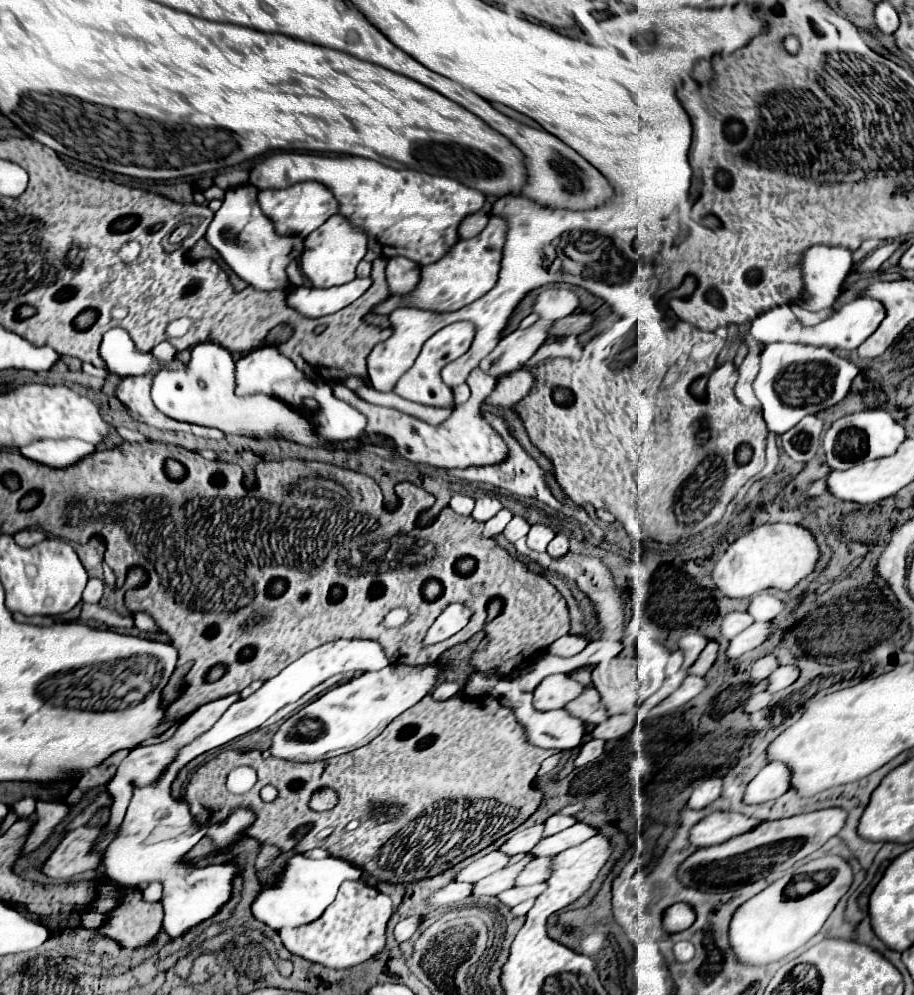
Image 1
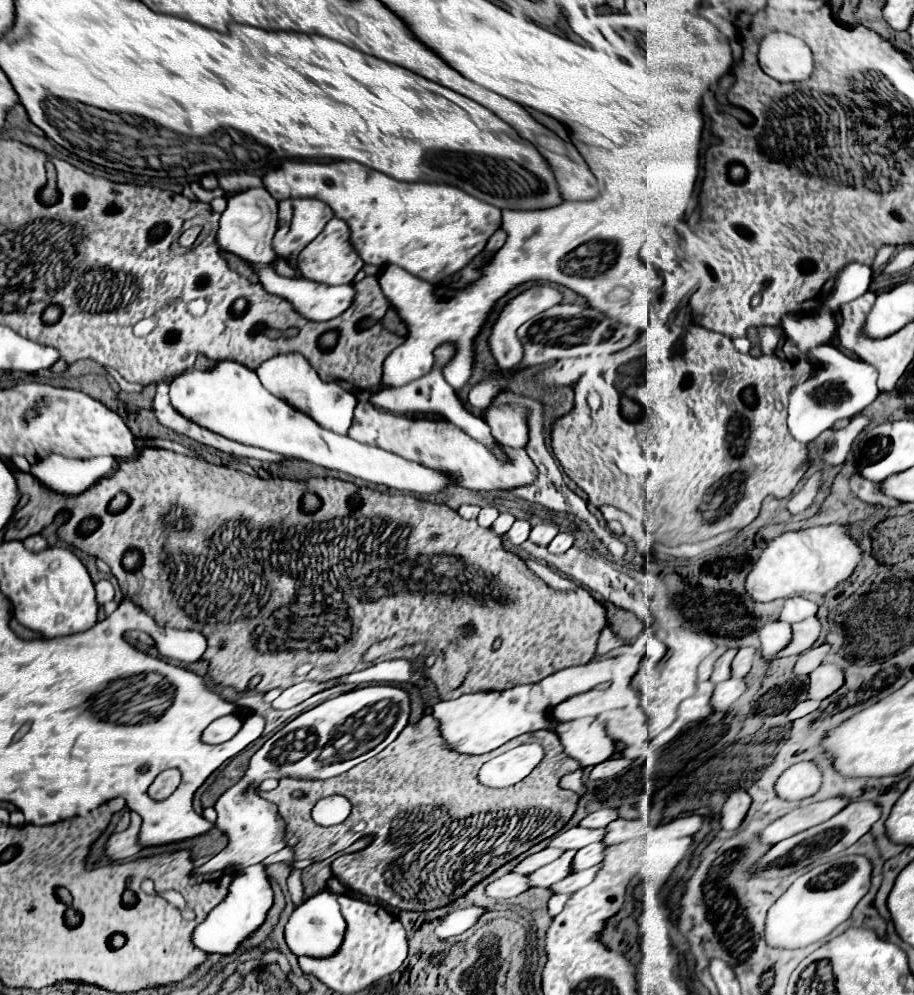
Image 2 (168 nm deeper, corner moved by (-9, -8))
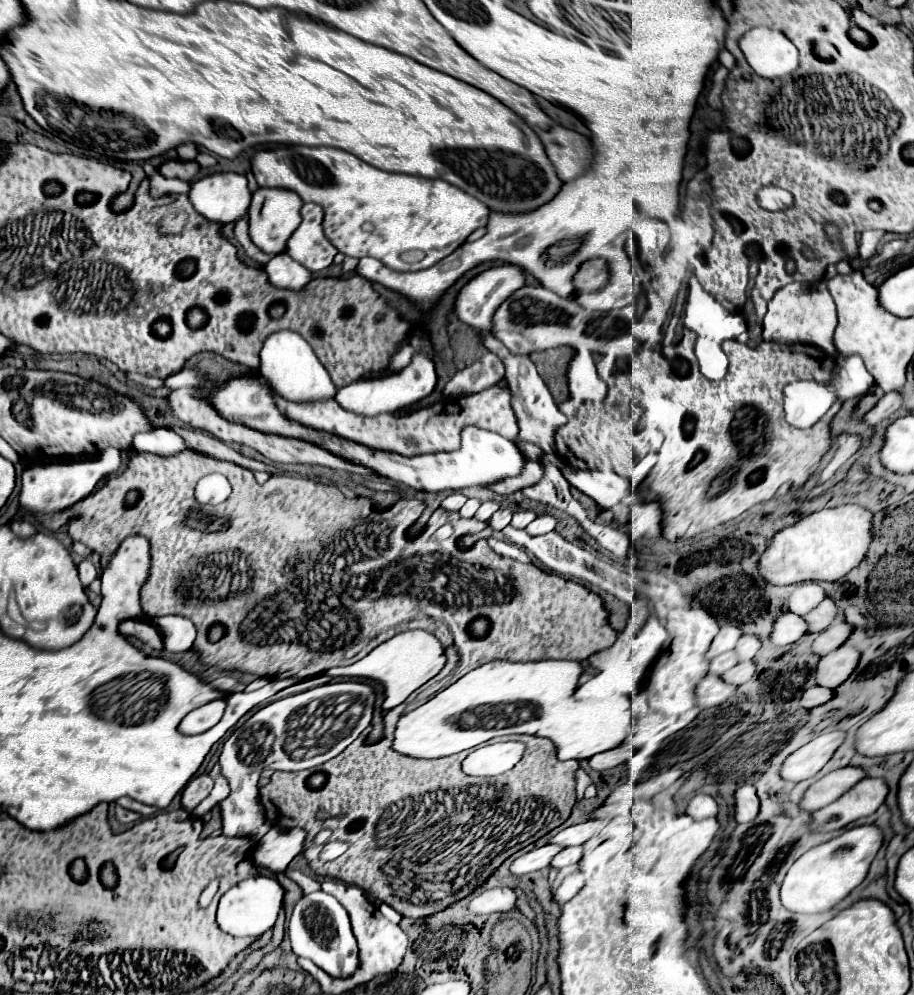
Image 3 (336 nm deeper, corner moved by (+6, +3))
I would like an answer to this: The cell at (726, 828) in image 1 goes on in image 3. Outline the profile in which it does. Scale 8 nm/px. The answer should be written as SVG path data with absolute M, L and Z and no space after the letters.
M844 767L832 771L808 787L808 791L800 801L800 809L812 813L824 805L830 805L840 795L844 795L852 785L856 785L860 779L864 779L864 771L856 767Z

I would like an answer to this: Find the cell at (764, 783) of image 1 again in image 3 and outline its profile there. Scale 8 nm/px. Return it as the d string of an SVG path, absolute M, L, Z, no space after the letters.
M842 731L818 735L810 743L796 749L790 757L786 757L786 761L780 767L780 777L792 783L800 783L804 779L814 777L814 773L828 763L836 747L842 743L842 739L844 739Z

